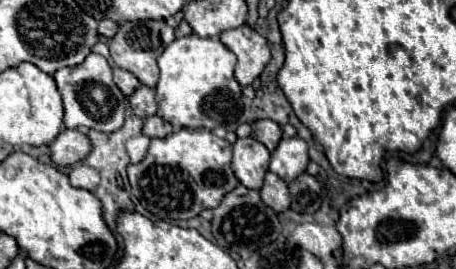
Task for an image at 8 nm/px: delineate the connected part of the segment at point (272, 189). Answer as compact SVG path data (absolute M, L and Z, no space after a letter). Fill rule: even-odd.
M267 172L265 176L265 184L261 188L261 200L273 208L275 212L283 212L289 208L289 190L287 190L287 182L281 180L277 174Z

